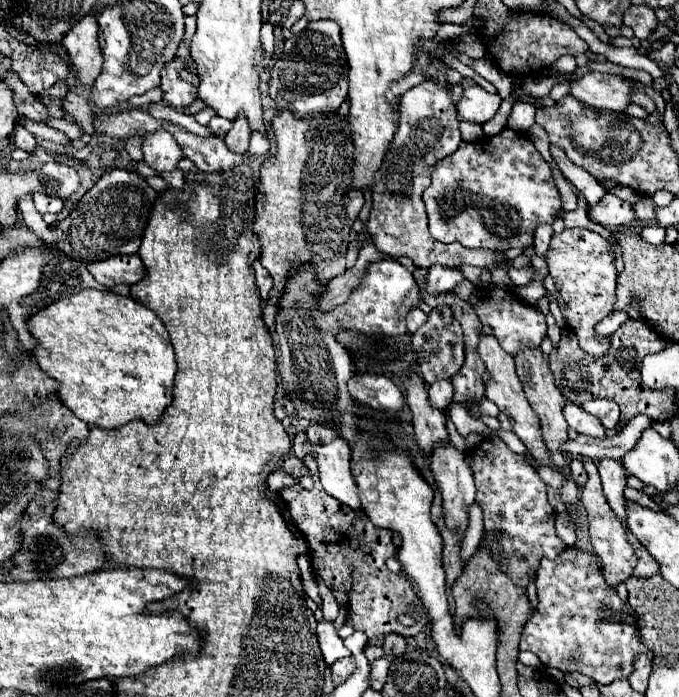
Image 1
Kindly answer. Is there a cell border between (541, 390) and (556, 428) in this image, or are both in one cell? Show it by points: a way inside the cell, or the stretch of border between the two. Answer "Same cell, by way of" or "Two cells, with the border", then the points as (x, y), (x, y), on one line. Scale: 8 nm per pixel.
Same cell, by way of (554, 409)

